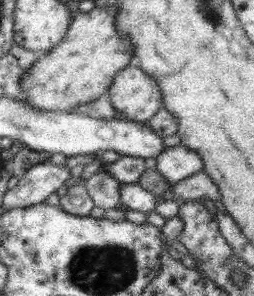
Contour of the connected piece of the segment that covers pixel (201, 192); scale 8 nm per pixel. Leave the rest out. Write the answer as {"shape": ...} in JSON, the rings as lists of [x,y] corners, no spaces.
{"shape":[[[199,172],[173,184],[172,193],[185,202],[205,199],[207,203],[219,201],[219,187],[217,187],[207,174]]]}

